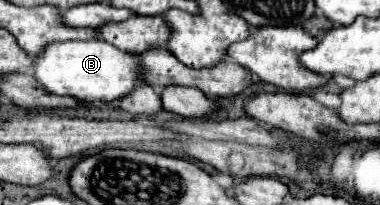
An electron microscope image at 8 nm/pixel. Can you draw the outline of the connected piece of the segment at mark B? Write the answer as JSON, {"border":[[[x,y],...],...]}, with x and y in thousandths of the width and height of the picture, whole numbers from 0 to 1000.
{"border":[[[268,185],[221,195],[221,205],[137,205],[89,273],[89,380],[132,459],[189,468],[211,498],[305,498],[342,439],[353,439],[363,390],[358,273],[311,244],[305,224],[274,205]]]}

